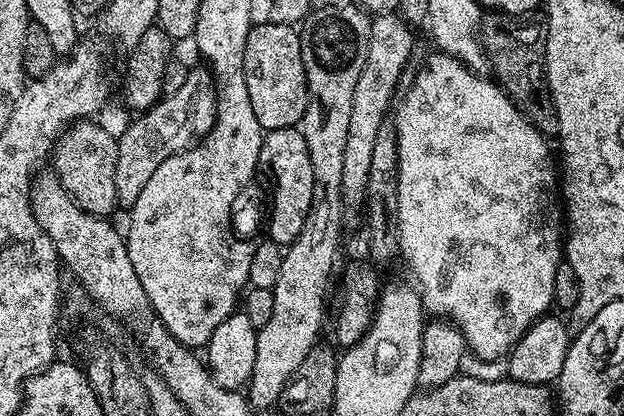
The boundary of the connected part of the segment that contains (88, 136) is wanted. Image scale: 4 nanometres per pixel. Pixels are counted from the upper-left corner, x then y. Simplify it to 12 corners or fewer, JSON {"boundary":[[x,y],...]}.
{"boundary":[[96,120],[68,127],[54,173],[87,214],[118,206],[118,138]]}

